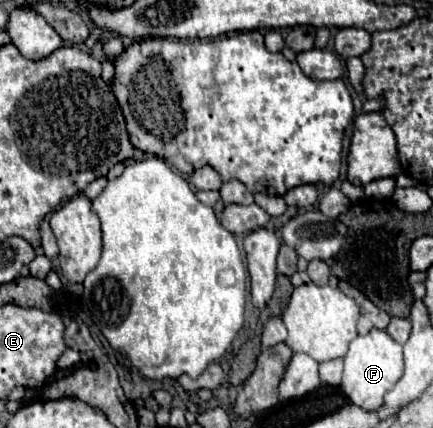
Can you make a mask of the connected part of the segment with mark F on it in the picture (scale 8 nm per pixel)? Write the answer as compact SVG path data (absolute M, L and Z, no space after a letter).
M372 328L366 336L356 336L350 342L350 350L344 356L344 376L340 386L352 404L368 412L374 412L376 408L380 408L384 394L392 390L394 384L400 380L402 372L404 372L402 344L392 340L386 330Z

